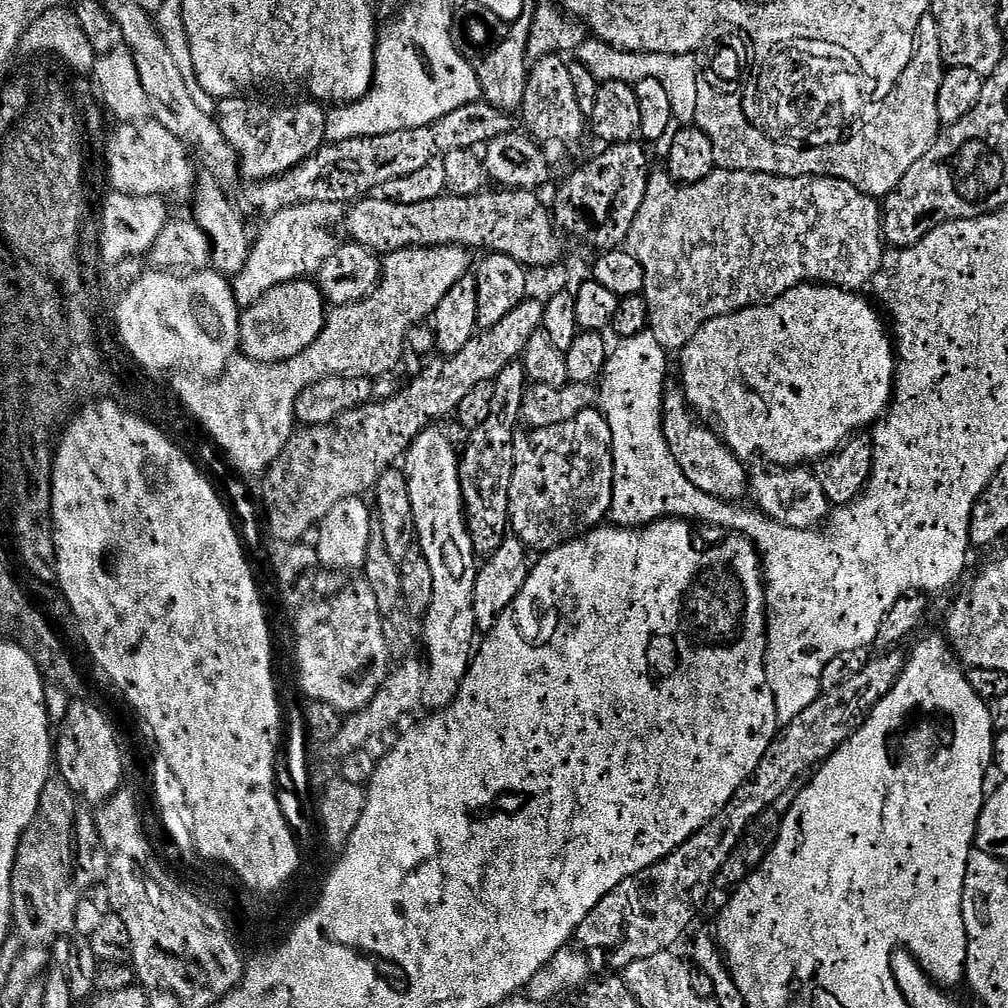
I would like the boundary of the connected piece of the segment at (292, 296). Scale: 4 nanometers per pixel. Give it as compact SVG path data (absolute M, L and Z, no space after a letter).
M311 279L274 284L253 308L245 307L240 317L240 347L243 355L264 363L289 360L306 350L324 329L326 297Z

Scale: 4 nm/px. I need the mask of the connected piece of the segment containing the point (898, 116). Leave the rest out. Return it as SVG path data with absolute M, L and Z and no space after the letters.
M925 27L919 33L916 54L910 66L902 74L896 89L883 97L873 122L852 144L840 144L840 148L800 148L794 150L794 176L830 176L845 180L859 192L873 198L887 198L910 174L913 166L936 144L942 131L938 98L944 82L946 65L940 52L941 39L935 27Z

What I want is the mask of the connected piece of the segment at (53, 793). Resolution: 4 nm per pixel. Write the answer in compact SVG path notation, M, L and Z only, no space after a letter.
M49 777L39 800L35 822L24 832L12 872L12 915L15 933L27 947L51 947L58 938L75 929L75 918L82 899L111 875L109 856L96 828L91 809L80 811L81 803L63 777Z

